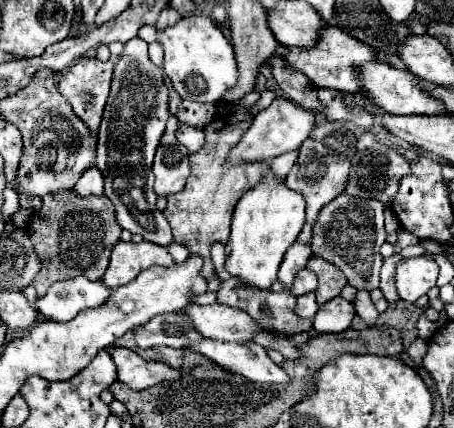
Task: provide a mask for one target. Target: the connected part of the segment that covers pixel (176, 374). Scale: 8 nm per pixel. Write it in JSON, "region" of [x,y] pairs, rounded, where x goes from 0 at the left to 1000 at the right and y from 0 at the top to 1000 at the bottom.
{"region":[[[249,811],[240,815],[240,825],[258,853],[262,890],[280,895],[289,909],[324,909],[324,904],[337,904],[363,890],[381,895],[403,881],[399,862],[368,857],[355,843],[324,843],[289,815]]]}

